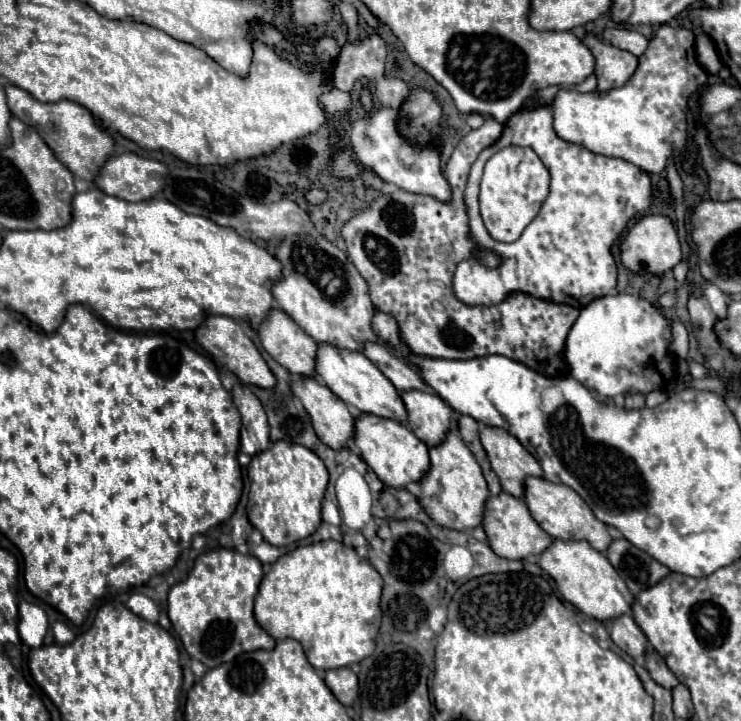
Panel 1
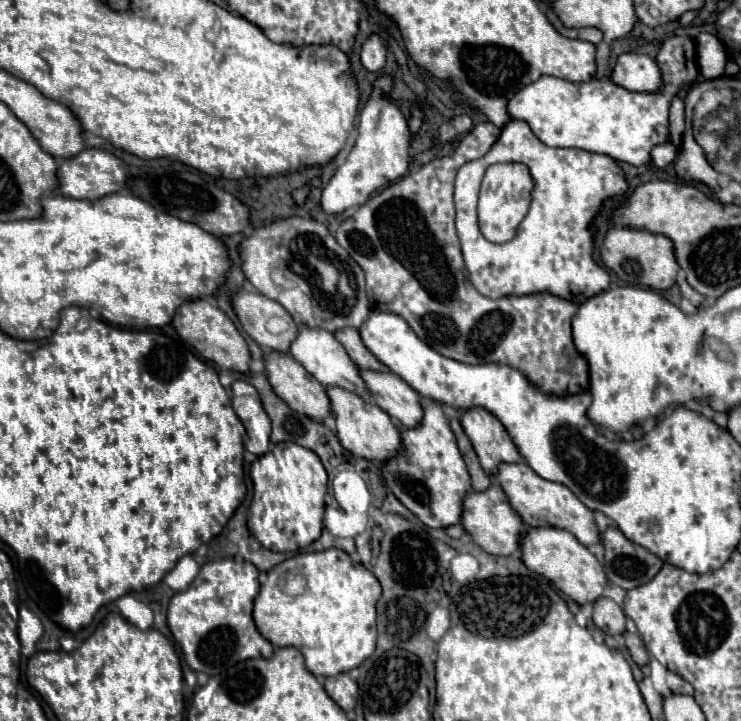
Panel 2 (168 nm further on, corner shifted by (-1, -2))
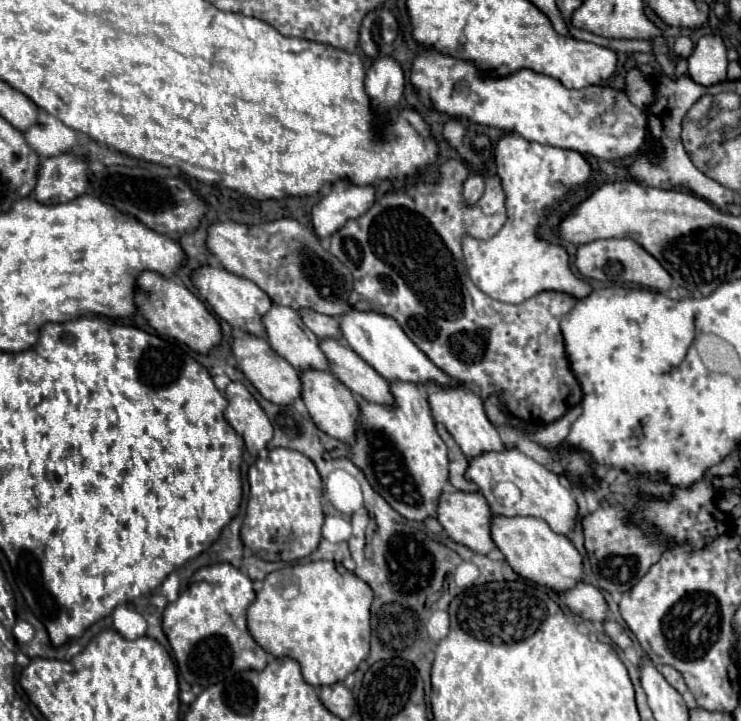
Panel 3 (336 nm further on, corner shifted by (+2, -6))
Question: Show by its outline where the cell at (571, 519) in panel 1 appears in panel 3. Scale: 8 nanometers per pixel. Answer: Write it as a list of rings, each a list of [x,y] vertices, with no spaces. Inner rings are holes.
[[[519,449],[489,451],[489,453],[481,453],[473,459],[469,459],[469,467],[465,471],[465,477],[479,487],[481,495],[487,499],[493,513],[499,513],[499,515],[505,515],[505,517],[531,515],[531,517],[543,519],[555,533],[561,533],[561,535],[567,535],[575,525],[577,503],[575,503],[575,497],[571,495],[571,491],[561,483],[559,475],[547,471],[541,463],[529,459]],[[499,481],[513,481],[521,489],[521,501],[517,505],[503,507],[503,505],[497,503],[497,499],[493,495],[493,487]]]

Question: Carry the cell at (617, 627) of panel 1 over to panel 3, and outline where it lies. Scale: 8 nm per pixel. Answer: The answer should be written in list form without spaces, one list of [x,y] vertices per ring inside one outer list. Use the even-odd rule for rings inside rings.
[[[579,581],[573,589],[563,591],[565,597],[565,605],[579,617],[595,621],[595,623],[603,623],[607,617],[607,603],[601,595],[601,591],[585,581]]]

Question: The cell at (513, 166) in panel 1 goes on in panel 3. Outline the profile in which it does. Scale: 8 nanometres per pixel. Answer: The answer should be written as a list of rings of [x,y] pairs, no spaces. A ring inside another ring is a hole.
[[[449,159],[441,165],[441,179],[437,183],[415,183],[387,193],[375,201],[363,217],[347,221],[341,231],[331,235],[329,253],[333,253],[353,275],[353,291],[347,299],[353,309],[377,311],[393,317],[405,335],[431,359],[431,363],[453,379],[465,381],[471,389],[481,393],[483,399],[499,395],[507,415],[523,419],[529,425],[553,423],[581,401],[581,387],[569,369],[559,329],[561,317],[573,309],[577,299],[559,291],[543,291],[519,305],[501,303],[491,297],[483,297],[481,307],[473,305],[467,291],[461,239],[465,235],[477,239],[493,237],[503,227],[507,213],[499,177],[487,177],[485,193],[479,203],[465,207],[461,197],[465,177],[469,177],[469,167],[461,159]]]

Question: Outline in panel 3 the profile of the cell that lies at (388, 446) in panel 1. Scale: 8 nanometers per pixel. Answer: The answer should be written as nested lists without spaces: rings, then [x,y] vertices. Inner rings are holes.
[[[305,369],[299,373],[301,379],[301,399],[313,419],[313,423],[323,431],[329,433],[335,439],[341,439],[345,443],[351,443],[355,437],[357,429],[357,419],[359,419],[359,403],[351,395],[351,391],[337,381],[337,377],[329,369]]]

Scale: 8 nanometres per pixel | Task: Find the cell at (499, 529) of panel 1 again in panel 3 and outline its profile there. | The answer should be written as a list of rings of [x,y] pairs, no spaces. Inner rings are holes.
[[[451,487],[443,489],[443,493],[439,497],[439,505],[437,505],[437,521],[441,523],[441,527],[453,541],[457,541],[481,555],[485,555],[487,551],[491,551],[495,547],[495,543],[491,539],[491,531],[489,531],[491,509],[481,493],[461,493],[459,489],[451,489]]]

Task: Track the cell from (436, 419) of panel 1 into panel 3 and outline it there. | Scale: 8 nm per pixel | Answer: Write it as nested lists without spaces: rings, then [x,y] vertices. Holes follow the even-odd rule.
[[[319,339],[319,347],[329,361],[331,373],[357,397],[371,403],[393,405],[387,381],[371,365],[361,361],[361,357],[357,357],[357,353],[353,353],[353,349],[349,349],[343,341]]]

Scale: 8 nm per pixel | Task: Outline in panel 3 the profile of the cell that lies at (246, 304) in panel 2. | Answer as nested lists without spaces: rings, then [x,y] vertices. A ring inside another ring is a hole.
[[[201,265],[199,269],[195,269],[191,273],[191,281],[198,293],[201,294],[201,300],[217,317],[221,317],[235,329],[247,331],[257,337],[265,337],[265,327],[263,327],[261,317],[271,309],[271,299],[253,281],[233,275],[223,267],[211,267],[211,265]]]

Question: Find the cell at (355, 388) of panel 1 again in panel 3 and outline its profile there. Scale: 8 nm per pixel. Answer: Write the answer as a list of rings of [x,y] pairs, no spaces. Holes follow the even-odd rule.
[[[273,303],[271,309],[269,309],[269,311],[265,313],[265,317],[263,317],[263,325],[265,325],[267,339],[269,339],[271,347],[273,347],[285,361],[289,361],[297,371],[305,371],[305,369],[309,369],[309,367],[313,367],[313,369],[327,369],[327,357],[325,357],[325,353],[319,349],[319,339],[317,339],[309,329],[305,329],[305,323],[303,323],[301,317],[297,315],[297,311]]]

